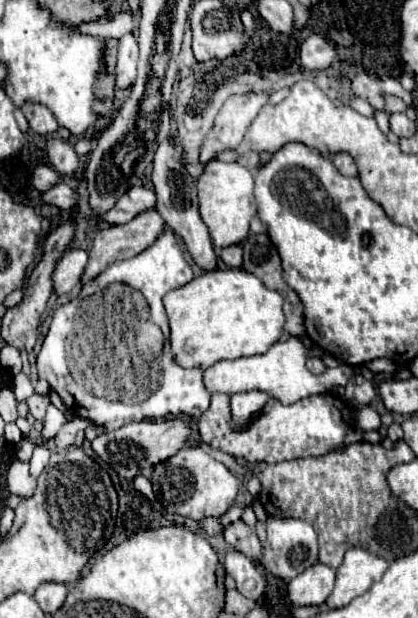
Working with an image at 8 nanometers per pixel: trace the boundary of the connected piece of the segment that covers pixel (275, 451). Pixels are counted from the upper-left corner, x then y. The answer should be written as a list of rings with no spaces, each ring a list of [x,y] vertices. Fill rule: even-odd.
[[[331,392],[313,394],[289,406],[271,398],[255,420],[251,420],[245,428],[235,428],[231,424],[230,396],[213,394],[211,406],[197,420],[197,432],[211,448],[217,448],[233,458],[245,458],[251,464],[323,456],[331,450],[343,450],[345,446],[345,432],[354,423],[353,414],[343,412],[345,407],[346,403]]]

